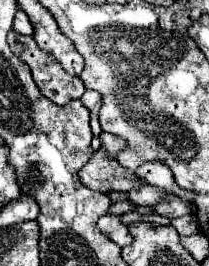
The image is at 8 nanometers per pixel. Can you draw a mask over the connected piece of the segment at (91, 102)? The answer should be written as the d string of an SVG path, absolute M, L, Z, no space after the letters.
M84 92L84 96L80 98L84 102L84 106L90 110L90 124L92 124L92 132L98 136L102 130L100 130L100 124L98 124L98 110L100 110L100 94L98 92Z

